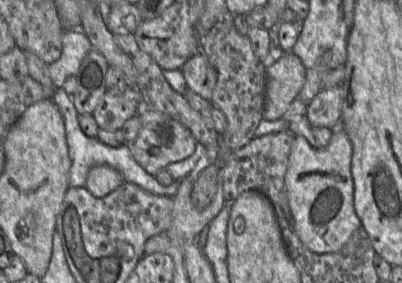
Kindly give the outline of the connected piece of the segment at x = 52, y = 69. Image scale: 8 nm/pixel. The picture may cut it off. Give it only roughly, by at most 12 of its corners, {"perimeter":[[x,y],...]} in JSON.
{"perimeter":[[82,28],[64,31],[60,58],[48,65],[61,88],[93,49]]}

